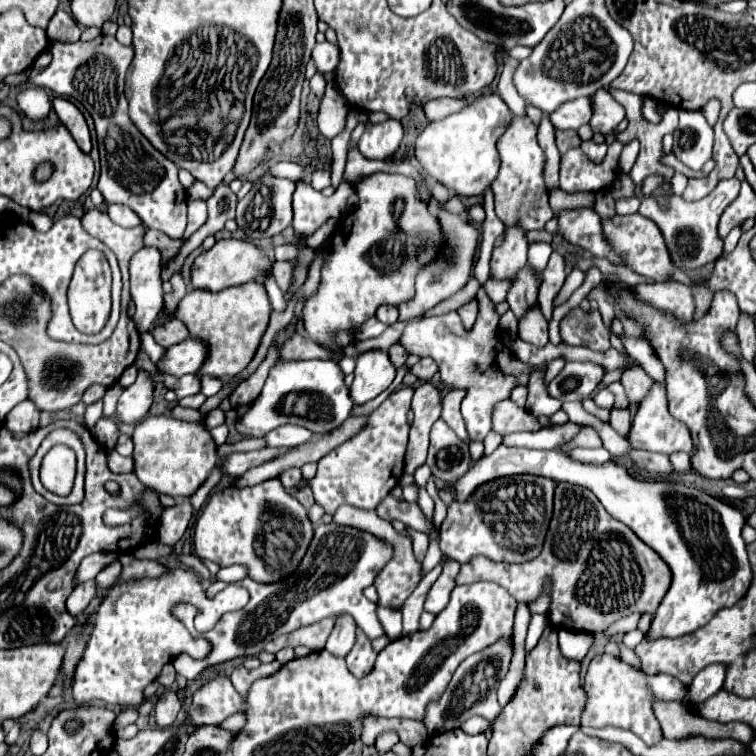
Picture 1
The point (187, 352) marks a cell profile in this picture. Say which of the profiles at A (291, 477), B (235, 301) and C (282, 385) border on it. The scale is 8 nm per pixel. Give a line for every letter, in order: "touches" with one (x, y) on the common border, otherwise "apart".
A: apart
B: touches (204, 346)
C: apart

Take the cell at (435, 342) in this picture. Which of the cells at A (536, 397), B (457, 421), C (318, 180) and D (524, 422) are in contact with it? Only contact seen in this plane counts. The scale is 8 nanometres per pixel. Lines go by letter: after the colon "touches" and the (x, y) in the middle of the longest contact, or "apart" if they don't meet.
A: touches (529, 376)
B: touches (460, 408)
C: apart
D: touches (493, 410)

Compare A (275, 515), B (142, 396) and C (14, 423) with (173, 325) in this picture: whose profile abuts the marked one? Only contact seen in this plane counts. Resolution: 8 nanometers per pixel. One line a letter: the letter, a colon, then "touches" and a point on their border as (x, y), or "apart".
A: apart
B: apart
C: apart

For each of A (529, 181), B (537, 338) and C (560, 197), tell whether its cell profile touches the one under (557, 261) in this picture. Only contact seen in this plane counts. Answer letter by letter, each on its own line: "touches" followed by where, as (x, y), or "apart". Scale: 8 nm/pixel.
A: apart
B: touches (542, 313)
C: apart

